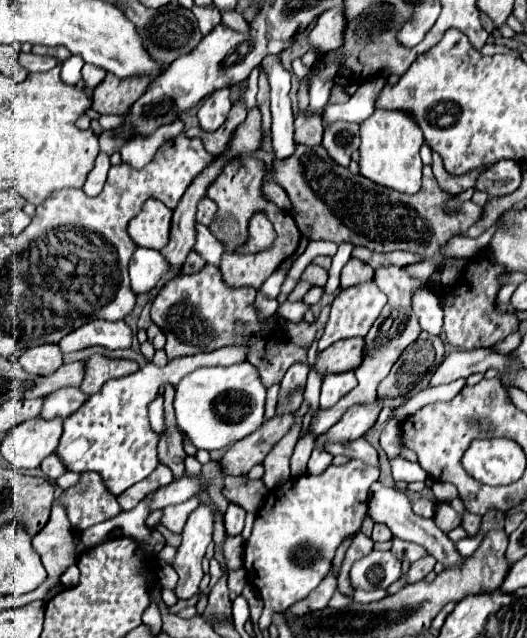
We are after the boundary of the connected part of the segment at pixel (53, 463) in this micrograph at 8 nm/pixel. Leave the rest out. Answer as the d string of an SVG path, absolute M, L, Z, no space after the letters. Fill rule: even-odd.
M50 454L48 458L44 458L44 462L40 464L42 472L50 478L50 480L56 480L60 474L64 474L66 470L60 466L60 460L56 458L56 454Z

